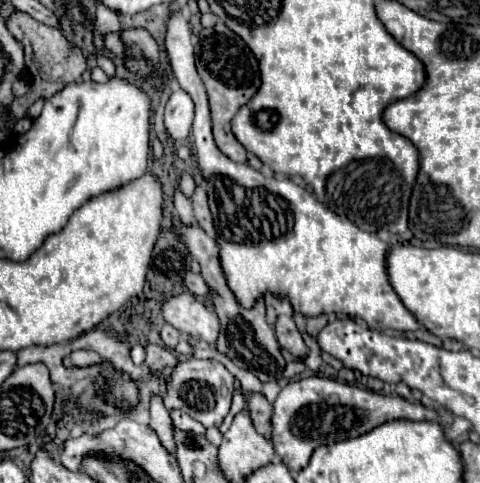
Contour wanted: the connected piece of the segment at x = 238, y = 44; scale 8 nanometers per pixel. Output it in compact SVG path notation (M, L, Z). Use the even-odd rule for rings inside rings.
M218 22L214 28L204 28L198 36L200 42L200 52L196 56L196 68L198 74L202 76L202 82L208 92L210 100L210 110L214 114L214 138L218 148L234 162L246 162L248 152L246 148L234 138L232 128L230 128L230 118L236 116L236 112L254 98L256 90L260 88L260 70L258 70L258 60L254 58L252 50L246 46L246 42L234 34L224 22ZM226 114L228 114L228 134L226 134Z

